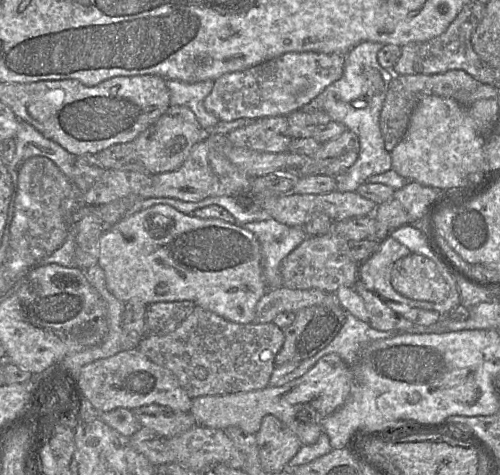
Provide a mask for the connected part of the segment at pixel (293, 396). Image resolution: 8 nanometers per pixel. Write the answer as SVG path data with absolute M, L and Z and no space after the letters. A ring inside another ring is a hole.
M332 353L320 358L304 375L283 386L197 397L192 399L189 412L197 426L221 430L238 427L248 434L256 434L263 417L271 414L296 434L301 445L312 445L322 433L322 420L340 408L348 398L351 382L350 367L337 354Z

